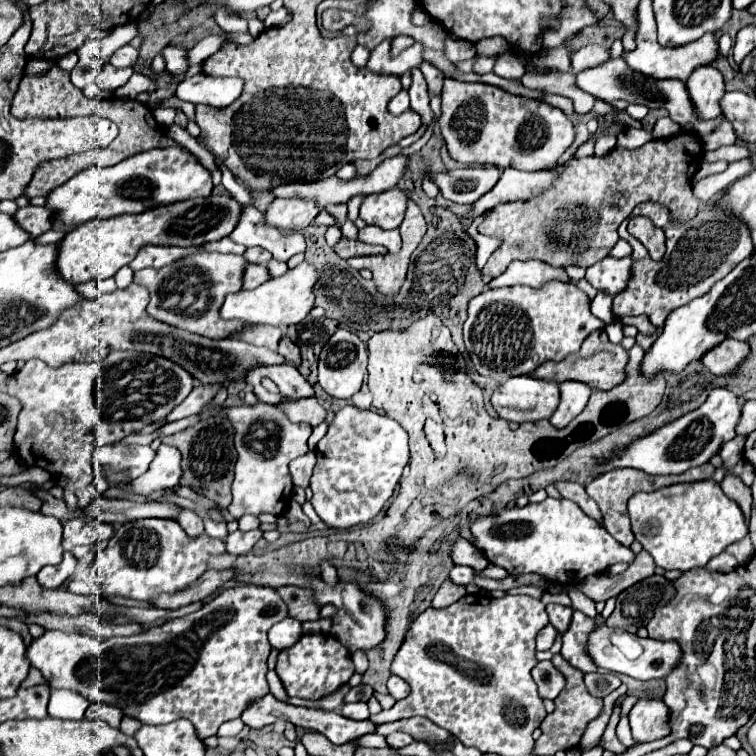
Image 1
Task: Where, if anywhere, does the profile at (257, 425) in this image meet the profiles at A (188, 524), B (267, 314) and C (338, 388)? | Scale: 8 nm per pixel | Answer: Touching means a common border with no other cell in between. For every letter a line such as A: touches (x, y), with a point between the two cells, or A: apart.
A: apart
B: apart
C: apart

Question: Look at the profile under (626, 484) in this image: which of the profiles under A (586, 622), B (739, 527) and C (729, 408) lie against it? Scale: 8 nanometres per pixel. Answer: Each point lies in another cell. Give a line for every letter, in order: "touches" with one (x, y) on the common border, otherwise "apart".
A: apart
B: touches (653, 491)
C: touches (649, 473)

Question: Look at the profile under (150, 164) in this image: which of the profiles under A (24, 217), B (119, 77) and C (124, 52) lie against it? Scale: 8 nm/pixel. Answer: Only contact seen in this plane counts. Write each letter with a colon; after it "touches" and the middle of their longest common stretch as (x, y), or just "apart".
A: touches (49, 210)
B: apart
C: apart

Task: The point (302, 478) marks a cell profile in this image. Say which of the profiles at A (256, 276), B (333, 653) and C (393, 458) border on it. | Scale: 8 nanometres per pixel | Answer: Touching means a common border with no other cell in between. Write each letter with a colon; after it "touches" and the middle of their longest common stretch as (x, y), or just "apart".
A: apart
B: apart
C: touches (313, 467)

